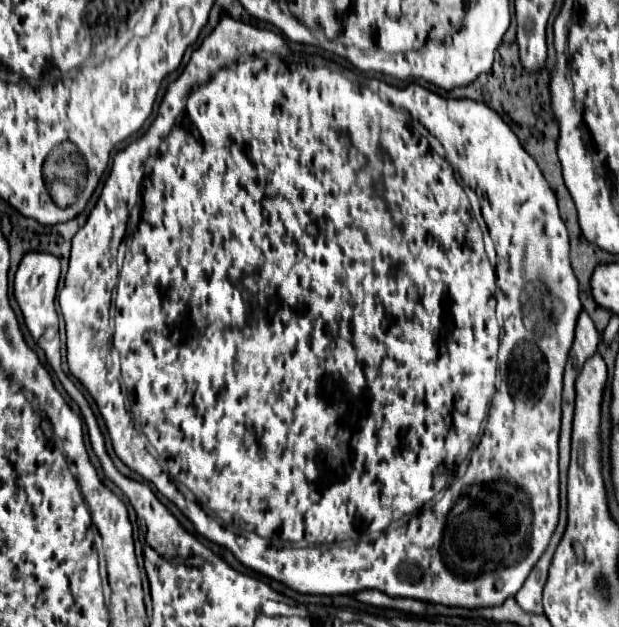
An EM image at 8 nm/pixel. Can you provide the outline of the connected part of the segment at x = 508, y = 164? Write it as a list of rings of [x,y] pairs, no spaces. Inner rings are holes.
[[[221,17],[221,21],[219,21],[219,25],[217,25],[217,27],[215,27],[215,29],[213,29],[213,31],[211,31],[211,33],[209,33],[209,35],[207,35],[207,37],[205,37],[205,41],[203,41],[203,43],[201,43],[201,47],[199,47],[199,49],[195,49],[195,50],[194,50],[194,52],[193,52],[193,53],[192,53],[192,55],[191,55],[191,58],[190,58],[190,61],[189,61],[189,63],[188,63],[188,64],[187,64],[187,67],[185,67],[185,68],[184,68],[184,69],[185,69],[185,70],[183,70],[183,72],[182,72],[182,73],[181,73],[181,77],[179,77],[179,79],[177,79],[177,81],[174,81],[174,82],[172,82],[172,83],[171,83],[171,84],[170,84],[170,85],[169,85],[169,86],[168,86],[168,88],[167,88],[167,93],[165,93],[165,95],[164,95],[164,97],[163,97],[163,101],[161,101],[161,105],[159,105],[159,113],[157,113],[157,119],[155,119],[155,121],[153,121],[153,125],[151,125],[151,127],[149,127],[149,131],[147,131],[147,133],[145,133],[145,135],[143,135],[143,137],[145,137],[145,139],[143,139],[143,137],[141,137],[141,139],[137,139],[137,141],[133,141],[133,143],[131,143],[131,145],[129,145],[129,147],[125,147],[125,149],[123,149],[123,151],[119,151],[119,153],[117,153],[117,155],[115,155],[115,157],[113,157],[113,167],[111,167],[111,173],[109,173],[109,177],[107,177],[107,183],[105,183],[105,185],[107,185],[107,191],[105,191],[105,185],[103,185],[103,191],[101,191],[101,197],[99,197],[99,201],[97,201],[97,205],[95,205],[95,209],[93,209],[93,211],[91,211],[91,215],[89,215],[89,219],[87,219],[87,223],[85,223],[85,227],[81,227],[81,229],[79,229],[79,231],[77,231],[77,235],[75,235],[75,237],[73,237],[73,249],[71,249],[71,259],[69,259],[69,271],[67,271],[67,279],[65,279],[65,287],[63,287],[63,289],[61,289],[61,293],[59,293],[59,307],[61,307],[61,313],[63,313],[63,319],[65,319],[65,327],[67,327],[67,363],[69,363],[69,371],[71,371],[71,373],[73,373],[73,375],[75,375],[75,377],[77,377],[77,379],[79,379],[79,381],[81,381],[81,385],[83,385],[83,387],[85,387],[85,389],[87,389],[87,391],[89,391],[89,395],[91,395],[91,397],[93,397],[93,399],[95,399],[95,403],[97,403],[97,407],[99,407],[99,413],[101,413],[101,417],[103,417],[103,419],[105,419],[105,425],[107,425],[107,431],[109,431],[109,437],[111,437],[111,441],[113,441],[113,449],[115,449],[115,455],[117,455],[117,457],[119,457],[119,459],[121,459],[121,461],[123,461],[123,463],[125,463],[125,465],[127,465],[127,467],[129,467],[129,469],[131,469],[131,471],[135,471],[135,473],[139,473],[139,475],[141,475],[141,477],[143,477],[143,479],[147,479],[147,481],[149,481],[149,483],[153,483],[153,485],[155,485],[155,487],[157,487],[157,491],[159,491],[159,493],[161,493],[161,495],[165,495],[165,497],[167,497],[167,499],[169,499],[169,501],[173,501],[173,503],[175,503],[175,505],[177,505],[177,507],[179,507],[179,509],[181,509],[181,511],[183,511],[183,515],[185,515],[185,517],[187,517],[187,519],[189,519],[189,521],[191,521],[191,523],[193,523],[193,525],[195,525],[195,529],[197,529],[197,533],[199,533],[199,535],[203,535],[203,537],[207,537],[207,539],[209,539],[209,541],[213,541],[213,543],[217,543],[217,545],[223,545],[223,547],[227,547],[227,549],[229,549],[229,551],[231,551],[231,553],[233,553],[233,555],[235,555],[235,557],[237,557],[237,559],[239,559],[239,561],[241,561],[241,563],[243,563],[243,565],[245,565],[245,567],[249,567],[249,569],[253,569],[253,571],[257,571],[257,573],[261,573],[261,575],[265,575],[265,577],[269,577],[269,579],[275,579],[275,581],[279,581],[279,583],[283,583],[283,585],[287,585],[287,587],[291,587],[291,589],[295,589],[295,591],[297,591],[297,593],[303,593],[303,595],[329,595],[329,597],[333,597],[333,595],[351,595],[351,593],[357,593],[357,591],[363,591],[363,589],[379,589],[379,591],[381,591],[381,593],[387,593],[387,595],[389,595],[389,597],[411,597],[411,599],[417,599],[417,601],[427,601],[427,603],[439,603],[439,605],[445,605],[445,607],[465,607],[465,609],[479,609],[479,607],[491,607],[491,605],[501,605],[501,603],[503,603],[503,601],[505,601],[505,599],[507,599],[507,597],[513,597],[513,595],[515,595],[515,593],[517,593],[517,591],[519,591],[519,589],[521,589],[521,587],[523,587],[523,583],[525,583],[525,579],[527,579],[527,575],[529,575],[529,571],[531,571],[531,569],[533,569],[533,565],[535,565],[535,563],[537,563],[537,559],[539,559],[539,557],[541,557],[541,553],[543,553],[543,551],[545,551],[545,547],[547,547],[547,545],[549,545],[549,539],[551,539],[551,535],[553,535],[553,531],[555,531],[555,527],[557,527],[557,519],[559,519],[559,469],[557,469],[557,459],[559,459],[559,455],[557,455],[557,441],[559,441],[559,427],[561,427],[561,389],[563,389],[563,369],[565,369],[565,361],[567,361],[567,355],[569,355],[569,349],[571,349],[571,343],[573,343],[573,335],[575,335],[575,323],[577,323],[577,315],[579,315],[579,311],[581,311],[581,301],[579,301],[579,283],[577,283],[577,279],[575,279],[575,275],[573,275],[573,269],[571,269],[571,263],[569,263],[569,237],[567,237],[567,229],[565,229],[565,223],[563,223],[563,221],[561,221],[561,215],[559,215],[559,209],[557,209],[557,199],[555,199],[555,195],[553,195],[553,191],[551,191],[551,187],[549,187],[549,183],[547,183],[547,181],[545,181],[545,177],[543,177],[543,175],[541,175],[541,171],[539,171],[539,167],[537,167],[537,163],[535,163],[535,161],[533,161],[533,157],[531,157],[531,155],[529,155],[529,153],[527,153],[527,151],[525,151],[525,149],[523,149],[523,147],[521,147],[521,143],[519,143],[519,139],[517,139],[517,135],[515,135],[515,133],[513,133],[513,131],[511,131],[511,129],[509,129],[509,125],[507,125],[507,123],[505,123],[505,121],[503,121],[503,119],[501,119],[501,117],[499,117],[499,115],[497,115],[497,113],[495,113],[495,111],[493,111],[493,109],[491,109],[491,107],[487,107],[487,105],[485,105],[485,103],[477,103],[477,101],[474,101],[474,100],[471,100],[471,99],[453,99],[453,97],[449,97],[449,99],[443,99],[443,97],[439,97],[439,95],[437,95],[437,93],[431,93],[431,91],[427,91],[427,89],[423,89],[423,87],[421,87],[421,86],[420,86],[420,85],[418,85],[418,84],[414,84],[414,83],[413,83],[413,84],[410,84],[410,85],[409,85],[409,86],[407,86],[407,87],[405,87],[405,88],[398,88],[398,87],[397,87],[397,86],[394,86],[394,85],[391,85],[391,84],[387,84],[387,83],[385,83],[385,82],[382,82],[382,81],[379,81],[379,80],[377,80],[377,79],[368,79],[368,81],[366,81],[366,82],[363,82],[363,81],[362,81],[362,80],[360,80],[360,82],[358,82],[358,81],[356,81],[356,76],[353,76],[353,75],[351,75],[351,77],[350,77],[350,75],[349,75],[349,76],[348,76],[348,77],[347,77],[347,76],[346,76],[346,73],[347,73],[347,72],[350,72],[350,71],[348,71],[348,69],[345,69],[345,70],[343,70],[343,71],[341,71],[341,72],[334,72],[334,71],[332,71],[332,70],[331,70],[331,69],[330,69],[330,68],[329,68],[329,67],[327,67],[327,66],[314,66],[314,67],[305,67],[305,69],[303,69],[303,67],[299,67],[299,61],[297,61],[297,57],[295,57],[295,55],[293,55],[293,53],[291,53],[291,49],[289,49],[289,47],[287,47],[287,45],[285,45],[285,41],[283,41],[283,39],[281,39],[281,37],[277,37],[277,35],[273,35],[273,32],[270,32],[270,31],[267,31],[267,30],[264,30],[264,29],[258,29],[258,28],[256,28],[256,27],[254,27],[254,26],[252,26],[252,25],[250,25],[250,24],[247,24],[247,23],[243,23],[243,21],[238,21],[238,20],[234,20],[234,19],[231,19],[231,17]],[[123,235],[125,235],[125,237],[127,237],[127,253],[125,253],[125,261],[123,261],[123,267],[121,267],[121,273],[119,273],[119,271],[118,271],[118,269],[117,269],[117,265],[115,265],[115,257],[117,257],[117,247],[119,247],[119,243],[121,243],[121,239],[123,239]],[[115,285],[117,285],[117,288],[116,288],[116,295],[114,295],[114,297],[113,297],[113,304],[114,304],[114,306],[115,306],[115,307],[116,307],[116,313],[115,313],[115,317],[114,317],[114,321],[115,321],[115,327],[114,327],[114,326],[111,326],[111,320],[110,320],[110,314],[109,314],[109,308],[110,308],[110,302],[111,302],[111,293],[113,293],[113,289],[115,289]],[[521,343],[531,343],[531,345],[533,345],[533,343],[535,343],[535,345],[537,345],[537,349],[539,349],[539,351],[541,351],[541,355],[543,355],[543,363],[535,363],[535,367],[531,367],[531,369],[529,369],[529,367],[527,367],[527,369],[525,369],[525,367],[517,367],[517,361],[519,361],[519,345],[521,345]],[[498,371],[499,371],[499,375],[501,375],[501,381],[503,381],[503,377],[507,377],[507,381],[505,381],[505,380],[504,380],[504,381],[503,381],[503,385],[505,385],[505,387],[507,387],[507,389],[505,389],[505,391],[507,391],[507,393],[505,393],[505,395],[495,395],[495,387],[496,387],[496,392],[497,392],[497,390],[498,390],[498,389],[499,389],[499,388],[500,388],[500,385],[499,385],[499,384],[498,384],[498,383],[497,383],[497,381],[498,381],[498,380],[497,380],[497,374],[498,374]],[[126,398],[127,398],[127,400],[128,400],[128,401],[130,401],[130,402],[132,402],[132,401],[133,401],[133,403],[131,403],[131,412],[130,412],[130,413],[131,413],[131,414],[132,414],[132,418],[133,418],[133,419],[134,419],[134,420],[135,420],[135,421],[137,421],[137,423],[139,423],[139,425],[141,425],[141,429],[143,429],[143,431],[141,431],[141,429],[139,429],[139,425],[131,425],[131,415],[129,415],[129,413],[127,413],[127,408],[126,408],[126,405],[125,405],[125,400],[126,400]],[[149,443],[151,443],[151,445],[153,445],[153,447],[155,447],[155,451],[157,451],[157,453],[159,453],[159,457],[161,457],[161,459],[163,459],[163,463],[165,463],[165,465],[167,465],[167,469],[165,469],[165,467],[163,467],[163,463],[161,463],[161,461],[159,461],[159,459],[157,459],[157,457],[155,457],[155,455],[153,455],[153,453],[151,453],[151,451],[149,451],[149,447],[151,447],[151,445],[149,445]],[[453,475],[460,475],[460,477],[465,477],[465,479],[468,479],[468,480],[469,480],[469,483],[473,483],[473,484],[474,484],[474,483],[475,483],[475,484],[477,484],[477,485],[482,485],[482,484],[484,484],[484,483],[489,483],[489,481],[495,481],[495,480],[498,480],[498,479],[499,479],[499,477],[500,477],[500,479],[507,479],[507,481],[511,481],[511,483],[515,483],[515,485],[513,485],[513,487],[515,487],[515,489],[517,489],[517,487],[521,487],[521,489],[523,489],[523,491],[525,491],[525,493],[527,493],[527,495],[529,495],[529,499],[531,499],[531,511],[533,511],[533,513],[531,513],[531,521],[529,521],[529,525],[527,525],[527,527],[525,527],[525,531],[523,531],[523,537],[527,537],[527,551],[529,551],[529,553],[523,553],[523,557],[519,557],[519,561],[515,561],[515,563],[517,563],[517,565],[503,565],[503,557],[481,557],[481,561],[479,561],[479,563],[475,563],[475,567],[471,567],[471,569],[461,569],[461,571],[463,571],[463,573],[459,573],[459,571],[455,571],[455,569],[457,569],[457,567],[459,567],[459,565],[457,565],[457,561],[453,561],[453,557],[455,557],[455,553],[453,553],[453,555],[451,555],[451,553],[449,553],[449,545],[447,545],[447,541],[451,541],[451,533],[447,533],[447,513],[449,513],[449,511],[451,511],[451,509],[452,509],[452,507],[453,507],[453,505],[454,505],[454,504],[455,504],[455,509],[459,509],[459,511],[463,511],[463,507],[467,507],[467,505],[463,505],[463,497],[465,497],[465,495],[463,495],[463,489],[459,489],[459,491],[461,491],[461,495],[460,495],[460,492],[459,492],[459,491],[457,491],[457,490],[455,490],[455,489],[454,489],[454,488],[453,488],[453,487],[449,487],[449,488],[447,488],[447,485],[449,485],[449,477],[453,477]],[[401,497],[403,497],[403,499],[405,499],[405,501],[407,501],[407,497],[409,497],[409,505],[403,505],[403,507],[397,507],[397,503],[399,503],[399,499],[401,499]],[[203,507],[209,507],[209,511],[213,511],[213,513],[215,513],[215,515],[217,515],[217,519],[213,519],[213,517],[211,517],[211,515],[209,515],[209,513],[207,513],[207,511],[203,511]],[[367,533],[383,533],[383,535],[385,535],[385,537],[379,537],[379,539],[377,539],[377,541],[373,541],[373,543],[363,543],[363,541],[359,541],[359,539],[361,539],[361,537],[363,537],[363,535],[367,535]],[[341,541],[359,541],[359,543],[355,543],[355,545],[349,545],[349,547],[333,547],[333,543],[341,543]]]

